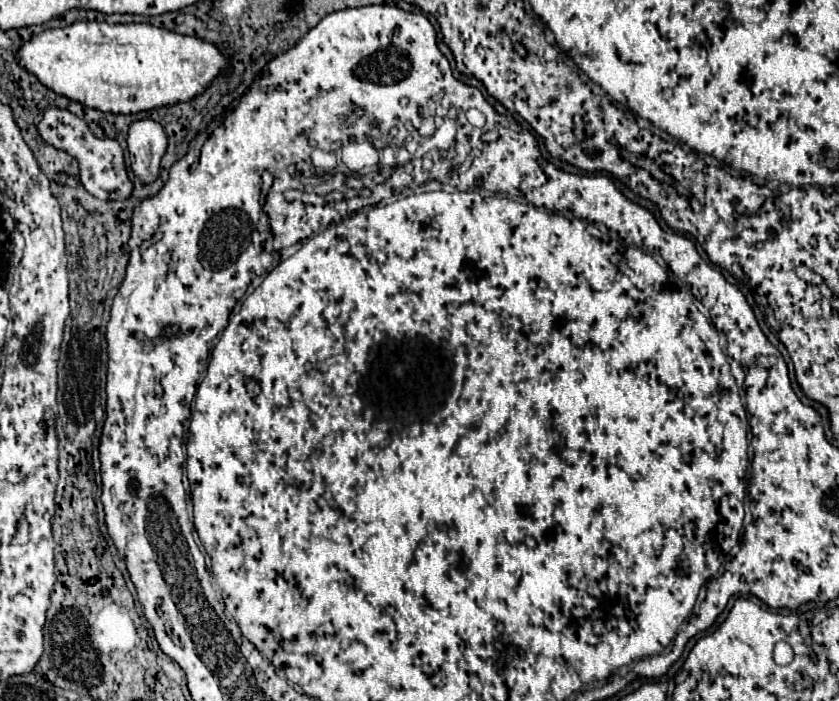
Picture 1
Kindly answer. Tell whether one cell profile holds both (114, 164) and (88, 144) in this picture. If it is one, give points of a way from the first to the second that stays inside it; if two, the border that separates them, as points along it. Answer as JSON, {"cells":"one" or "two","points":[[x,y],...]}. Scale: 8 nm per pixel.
{"cells":"one","points":[[117,160],[117,152]]}

